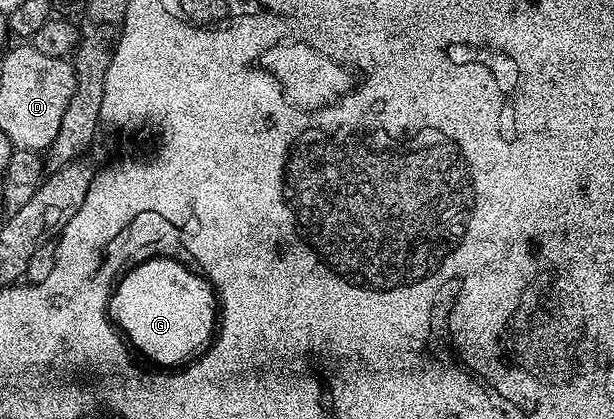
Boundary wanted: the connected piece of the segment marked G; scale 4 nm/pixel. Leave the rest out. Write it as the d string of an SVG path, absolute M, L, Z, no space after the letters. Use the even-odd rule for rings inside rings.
M147 260L132 272L124 271L107 301L107 312L111 323L126 337L130 347L136 353L144 352L155 366L186 365L212 343L217 332L217 297L210 283L198 271L190 272L175 260Z

